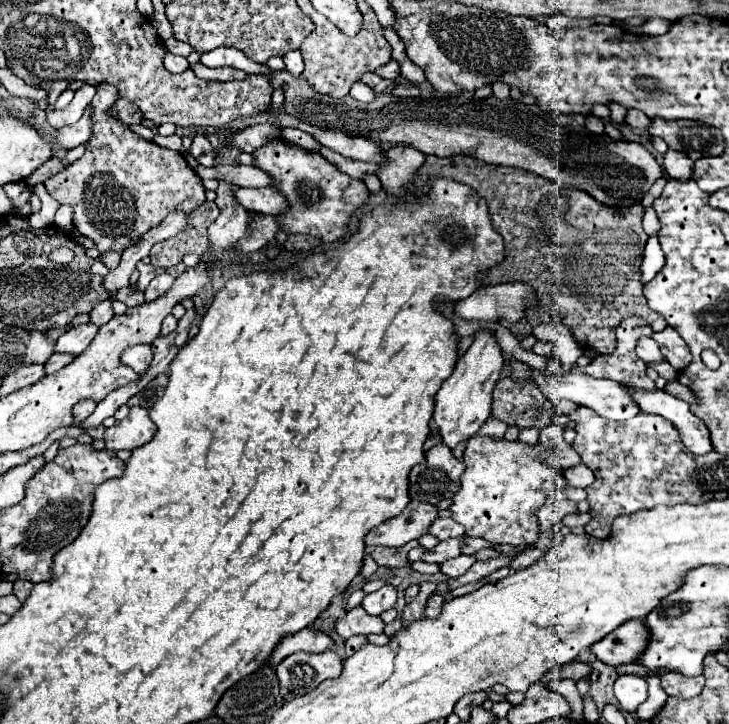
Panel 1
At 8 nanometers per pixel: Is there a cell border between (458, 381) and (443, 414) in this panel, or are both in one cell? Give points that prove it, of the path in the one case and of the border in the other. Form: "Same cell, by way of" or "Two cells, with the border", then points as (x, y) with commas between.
Same cell, by way of (452, 399)

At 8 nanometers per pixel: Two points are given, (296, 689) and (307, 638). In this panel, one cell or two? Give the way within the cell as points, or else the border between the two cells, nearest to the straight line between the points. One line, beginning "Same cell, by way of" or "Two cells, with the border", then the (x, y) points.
Two cells, with the border (277, 664), (280, 663), (282, 659), (289, 657), (292, 653), (324, 653), (324, 651), (332, 650)

